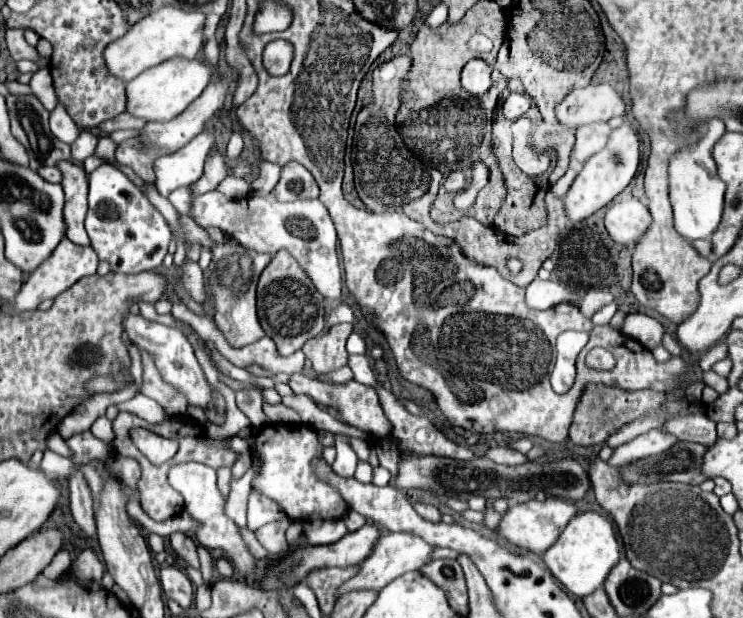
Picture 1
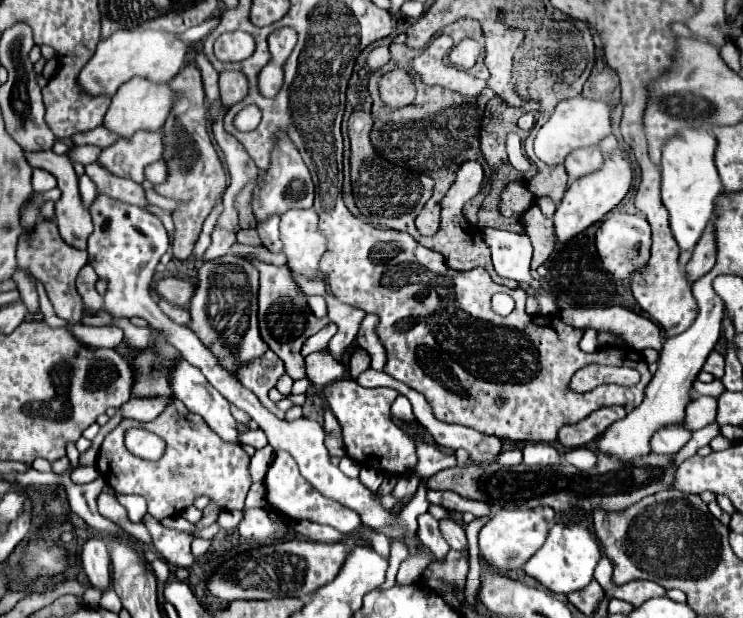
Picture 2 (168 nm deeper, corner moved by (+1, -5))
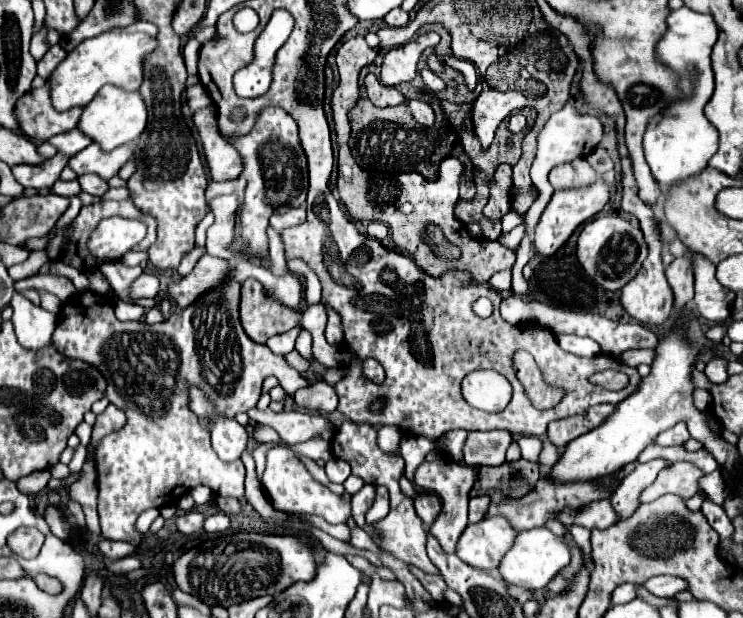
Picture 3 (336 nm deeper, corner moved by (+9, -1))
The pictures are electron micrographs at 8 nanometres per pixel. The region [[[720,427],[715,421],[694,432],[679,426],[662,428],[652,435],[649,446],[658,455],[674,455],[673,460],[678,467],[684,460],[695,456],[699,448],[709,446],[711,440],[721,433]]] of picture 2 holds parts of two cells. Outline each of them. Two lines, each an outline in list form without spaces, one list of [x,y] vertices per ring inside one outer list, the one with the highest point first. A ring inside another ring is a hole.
[[[715,421],[703,426],[703,428],[700,428],[698,431],[692,432],[690,441],[688,441],[687,444],[678,451],[678,453],[673,454],[675,466],[678,467],[678,465],[682,464],[684,460],[690,458],[691,456],[695,456],[699,448],[709,446],[711,440],[721,433],[720,427],[720,424]]]
[[[679,426],[662,428],[652,435],[649,446],[658,455],[673,455],[690,441],[691,435],[692,432]]]

